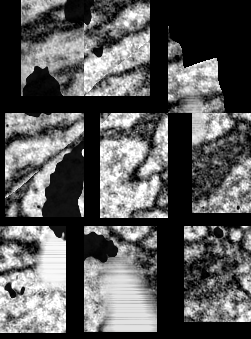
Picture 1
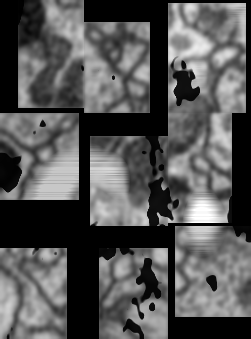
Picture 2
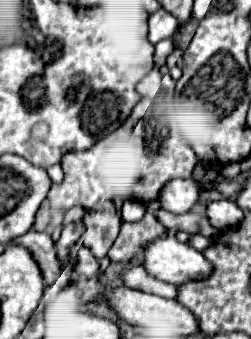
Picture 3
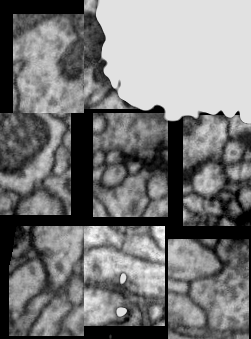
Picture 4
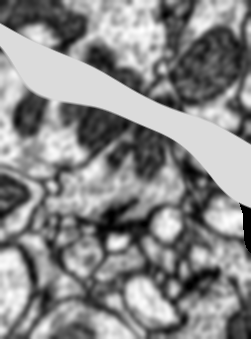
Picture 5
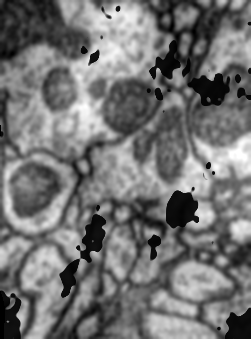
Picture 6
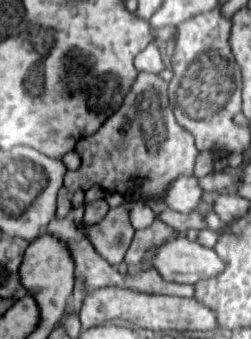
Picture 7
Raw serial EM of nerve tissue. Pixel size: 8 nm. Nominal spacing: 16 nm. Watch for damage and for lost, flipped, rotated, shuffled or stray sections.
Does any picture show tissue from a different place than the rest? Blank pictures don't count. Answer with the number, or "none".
1

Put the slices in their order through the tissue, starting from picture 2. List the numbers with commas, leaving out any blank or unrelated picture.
2, 4, 7, 5, 3, 6

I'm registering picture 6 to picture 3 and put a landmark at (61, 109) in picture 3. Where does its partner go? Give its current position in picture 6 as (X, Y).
(87, 103)

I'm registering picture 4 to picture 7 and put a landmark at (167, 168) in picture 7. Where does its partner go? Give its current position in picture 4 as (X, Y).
(196, 152)

